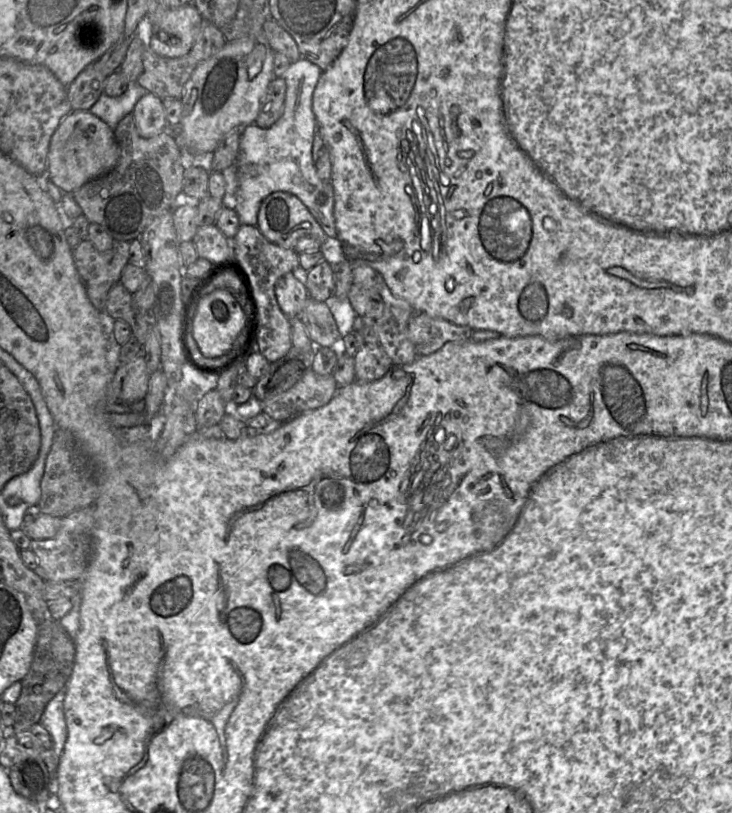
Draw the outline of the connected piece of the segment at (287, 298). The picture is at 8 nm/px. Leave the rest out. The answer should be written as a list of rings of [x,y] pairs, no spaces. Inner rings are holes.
[[[293,272],[279,278],[275,294],[281,310],[288,318],[297,318],[310,298],[305,285]]]

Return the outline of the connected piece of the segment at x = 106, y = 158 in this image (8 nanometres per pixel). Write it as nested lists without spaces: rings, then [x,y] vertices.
[[[89,110],[72,111],[53,133],[48,150],[48,177],[65,193],[73,193],[83,185],[110,172],[118,163],[119,145],[114,130]]]

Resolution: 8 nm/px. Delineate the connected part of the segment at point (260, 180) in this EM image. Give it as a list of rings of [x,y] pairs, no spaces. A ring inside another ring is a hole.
[[[303,57],[292,62],[282,76],[286,82],[286,97],[281,118],[269,128],[261,128],[256,123],[242,128],[239,157],[235,164],[237,188],[233,197],[226,198],[225,204],[233,206],[241,225],[256,226],[262,201],[271,193],[282,191],[298,197],[309,209],[326,235],[333,238],[337,237],[333,186],[330,180],[325,181],[319,178],[312,157],[314,135],[317,128],[316,117],[312,109],[312,98],[322,72],[321,68]]]

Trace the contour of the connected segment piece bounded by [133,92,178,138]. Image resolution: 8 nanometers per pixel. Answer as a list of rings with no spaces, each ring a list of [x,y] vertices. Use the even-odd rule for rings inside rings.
[[[146,93],[135,105],[133,115],[139,133],[145,138],[152,138],[164,131],[176,131],[170,128],[166,120],[163,101],[155,94]]]

